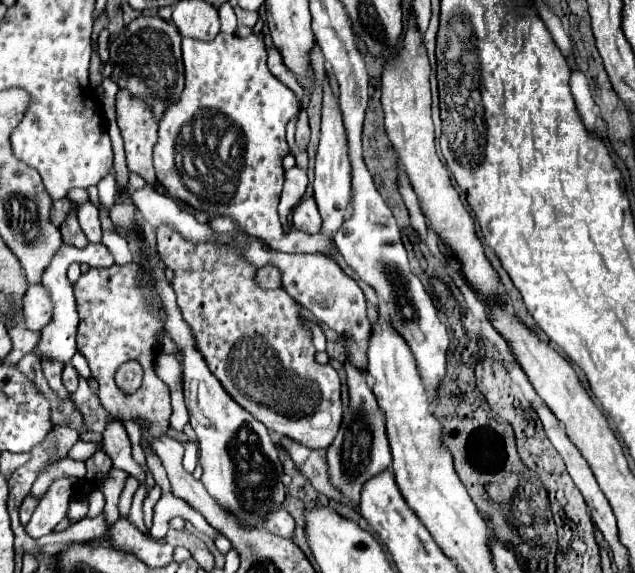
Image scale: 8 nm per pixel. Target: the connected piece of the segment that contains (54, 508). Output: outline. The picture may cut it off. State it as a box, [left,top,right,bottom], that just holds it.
[25,478,75,538]

